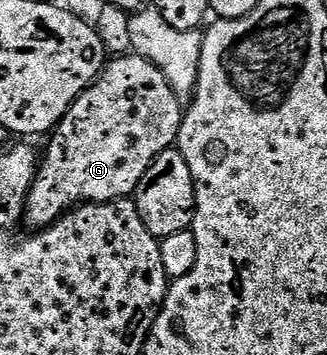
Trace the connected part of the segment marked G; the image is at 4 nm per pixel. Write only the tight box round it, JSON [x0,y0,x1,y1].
[23,52,182,228]

